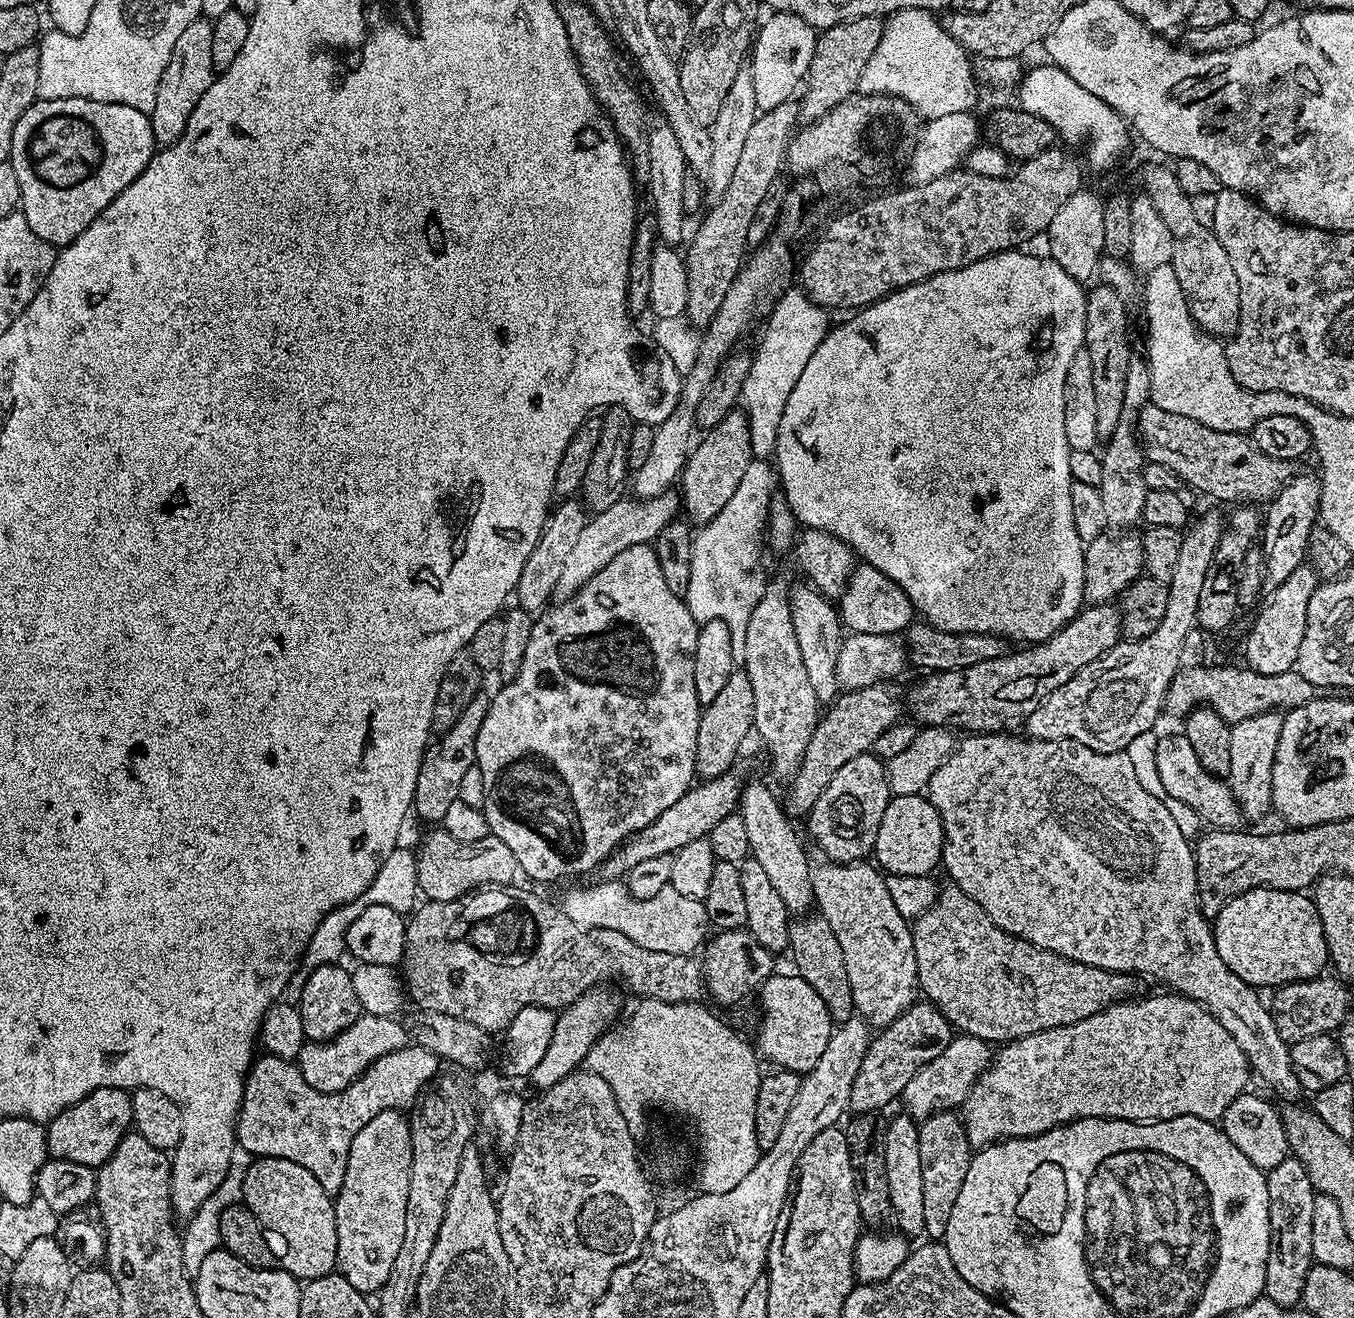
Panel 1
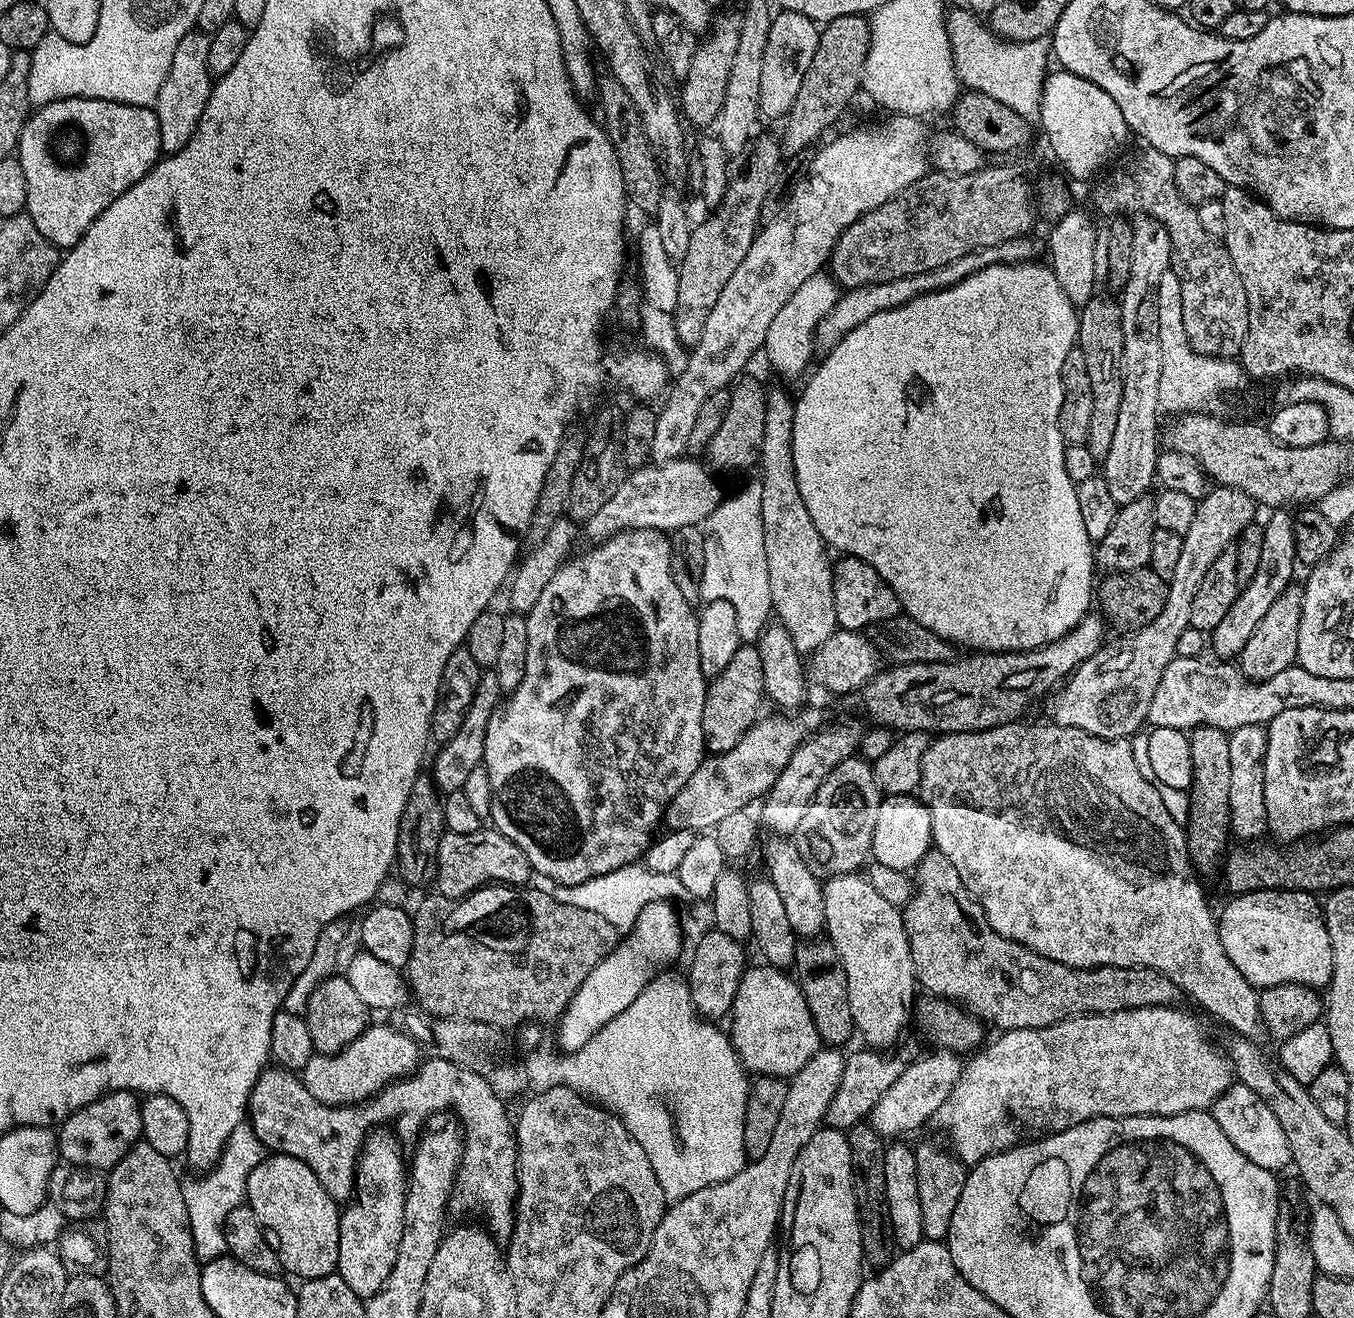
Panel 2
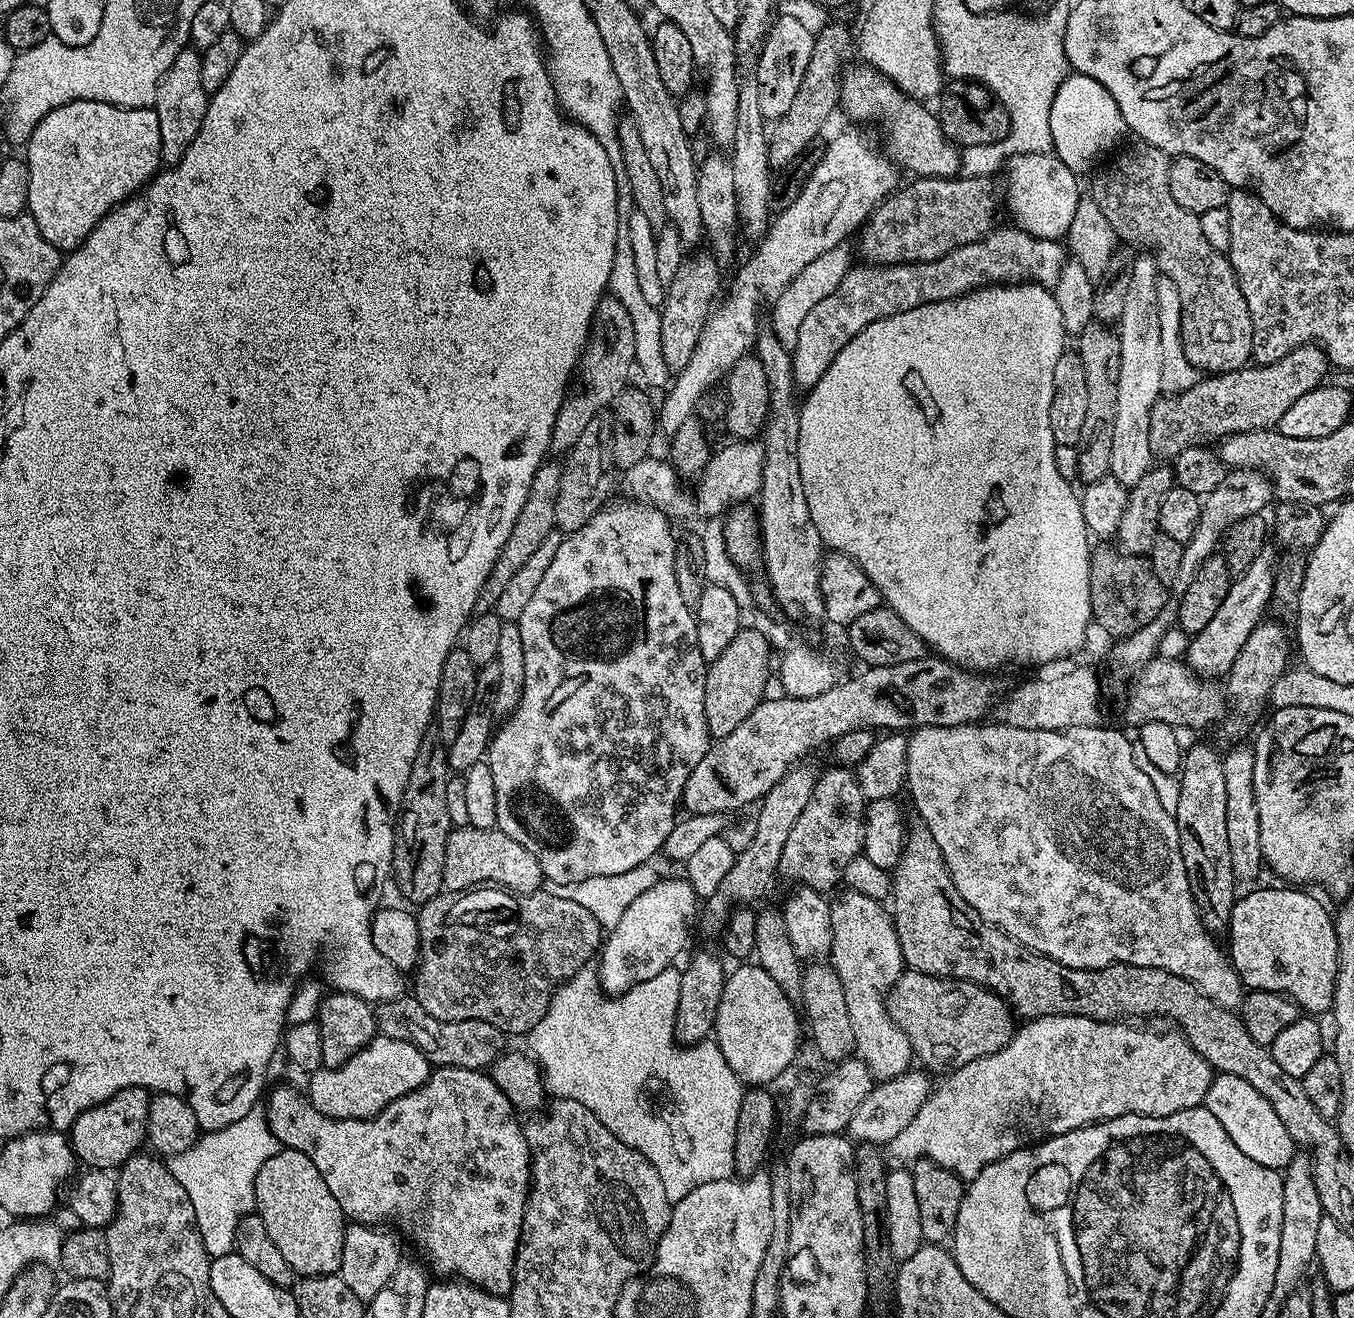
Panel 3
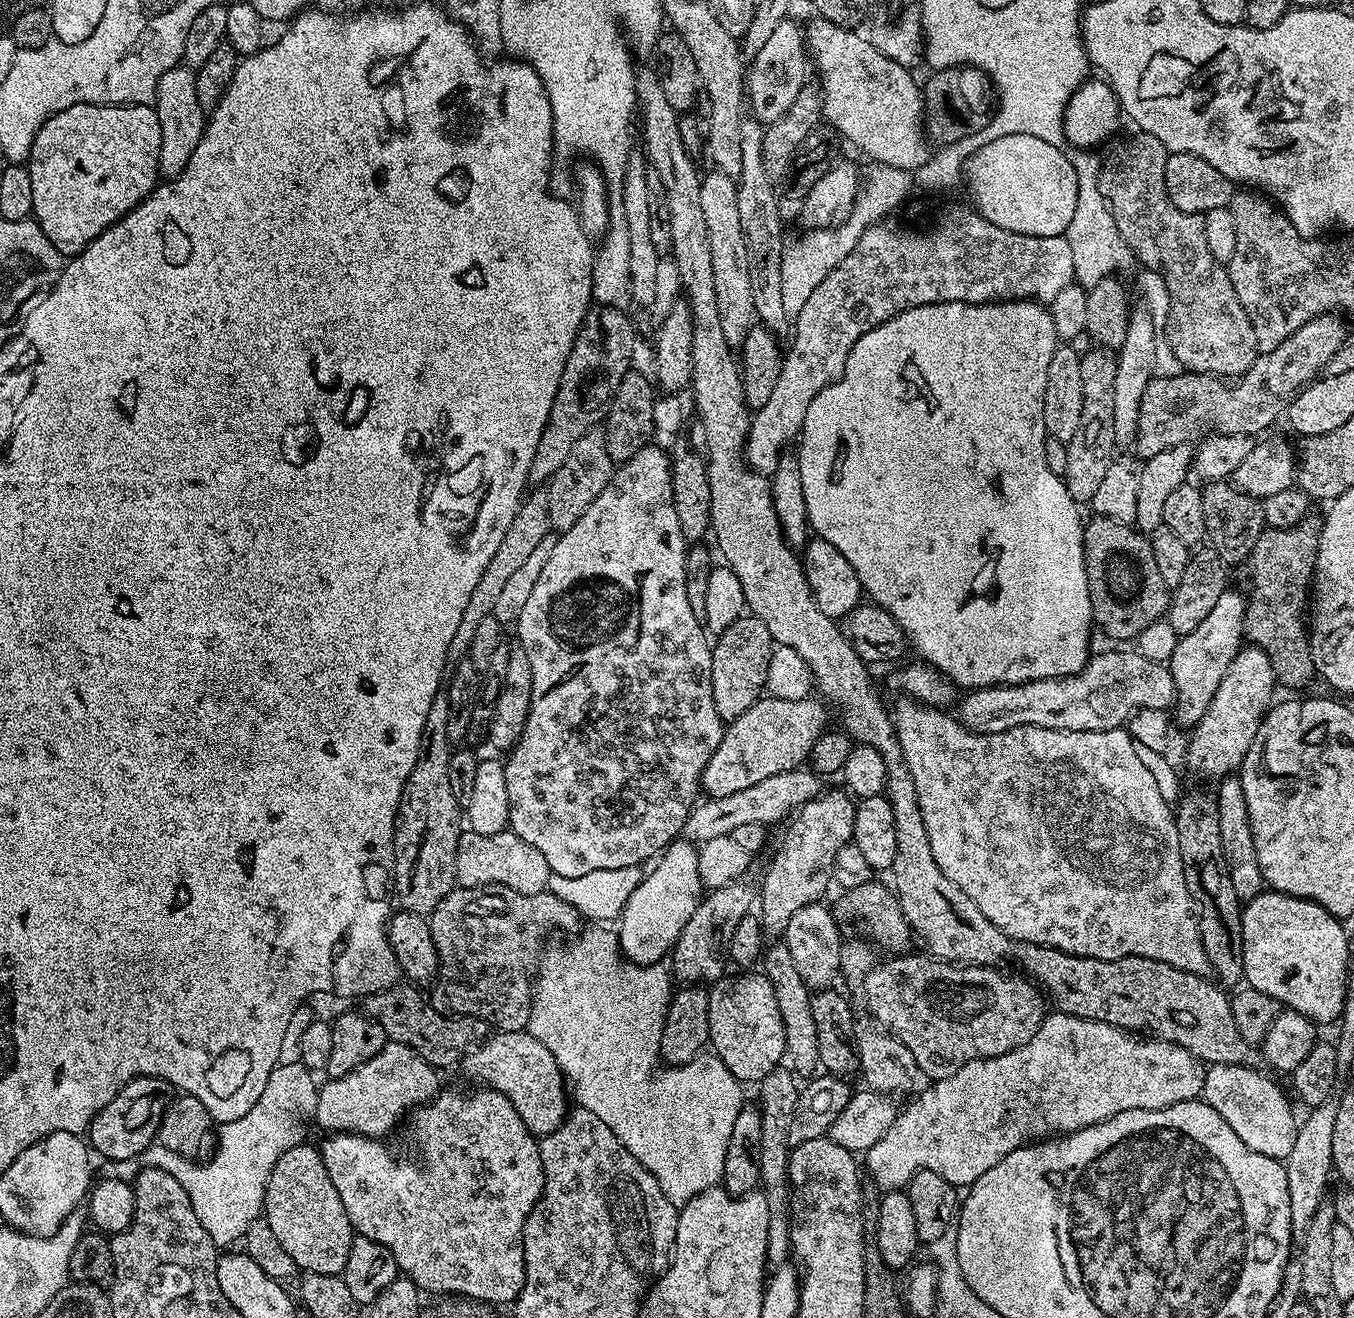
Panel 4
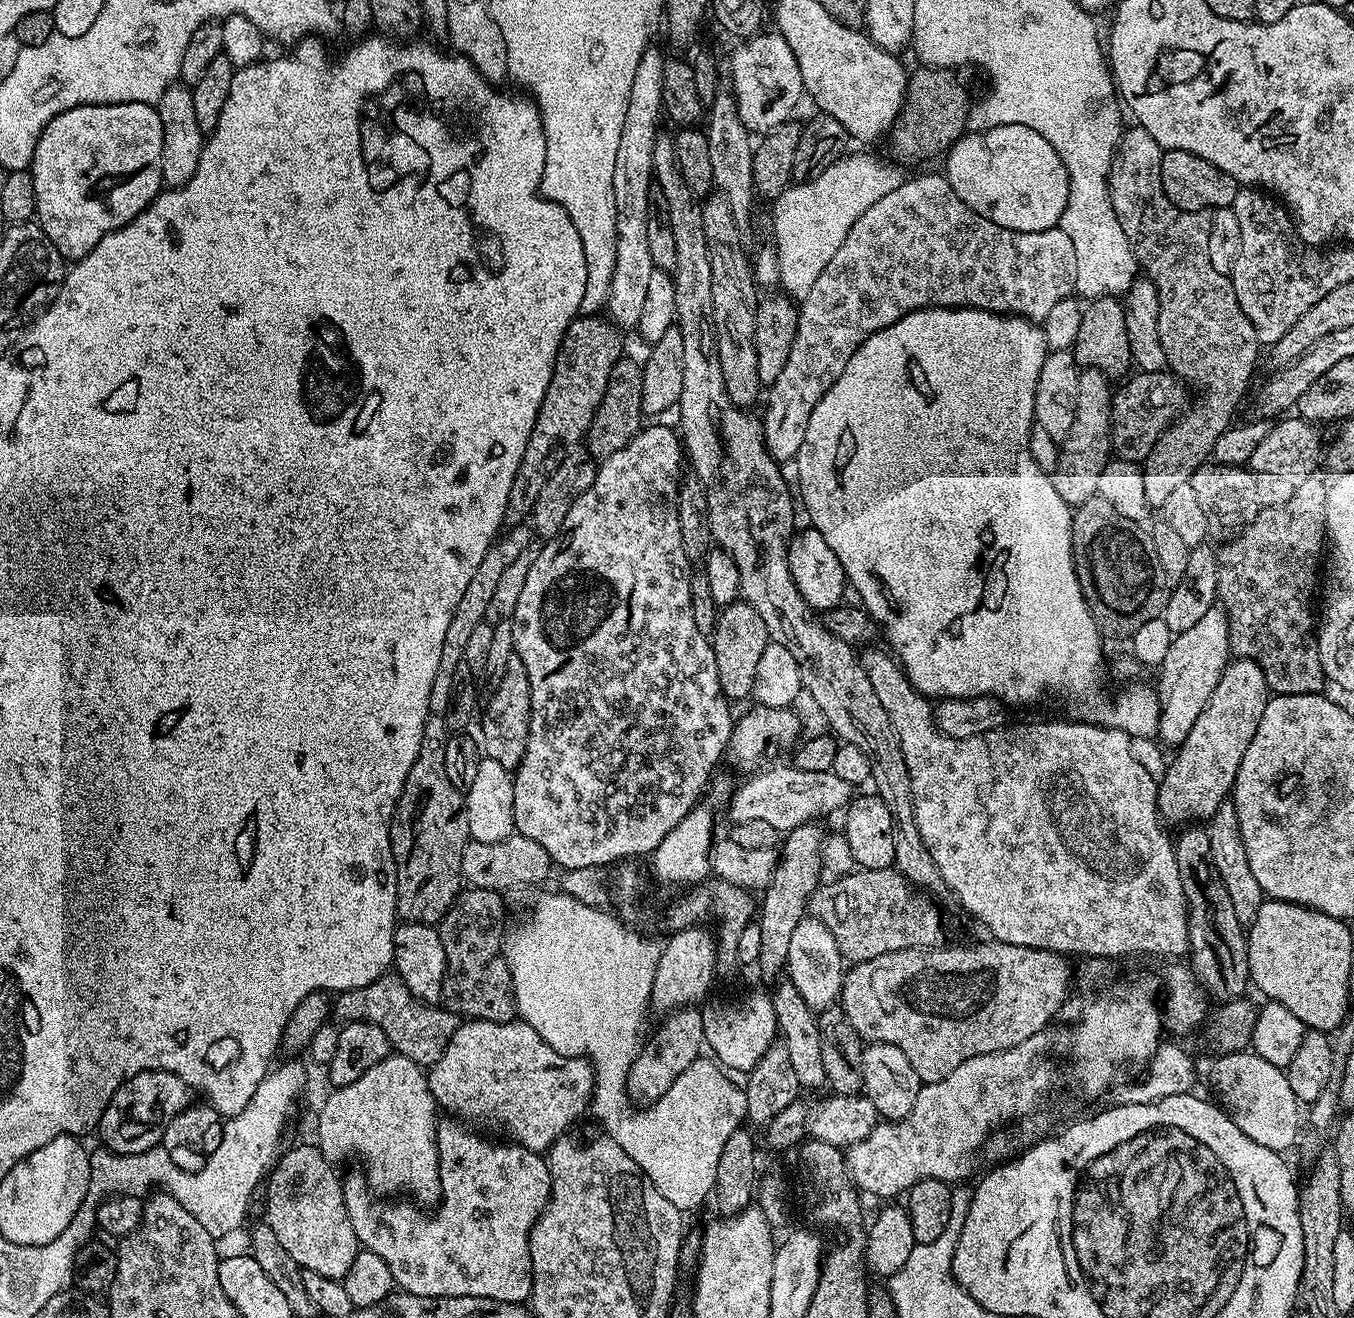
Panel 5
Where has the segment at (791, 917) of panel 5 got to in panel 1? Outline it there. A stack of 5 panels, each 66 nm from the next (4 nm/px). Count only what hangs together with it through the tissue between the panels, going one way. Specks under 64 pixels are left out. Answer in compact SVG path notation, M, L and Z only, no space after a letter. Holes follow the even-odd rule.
M864 753L846 762L822 790L818 801L807 813L808 830L820 843L828 844L835 863L863 861L875 849L878 826L882 826L882 814L886 814L886 806L892 797L885 761Z

